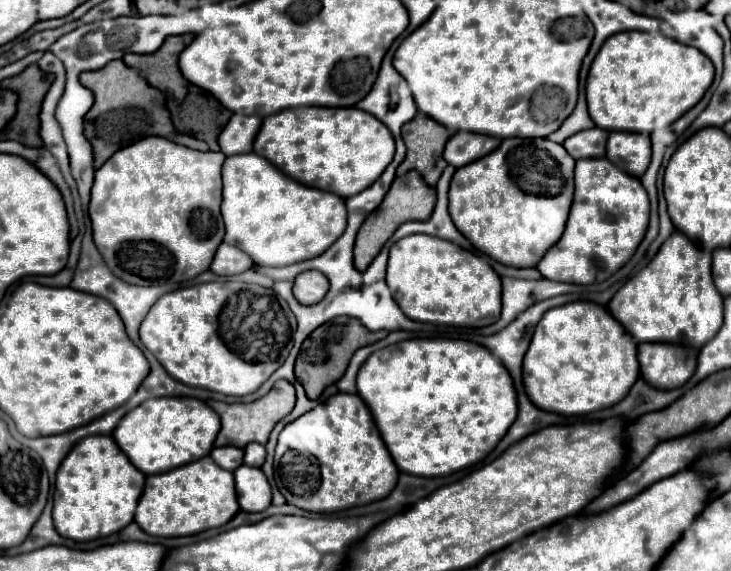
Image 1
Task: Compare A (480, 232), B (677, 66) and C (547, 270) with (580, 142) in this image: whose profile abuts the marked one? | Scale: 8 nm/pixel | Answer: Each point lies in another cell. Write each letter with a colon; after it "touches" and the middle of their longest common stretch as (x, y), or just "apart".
A: touches (568, 152)
B: touches (602, 128)
C: touches (590, 157)

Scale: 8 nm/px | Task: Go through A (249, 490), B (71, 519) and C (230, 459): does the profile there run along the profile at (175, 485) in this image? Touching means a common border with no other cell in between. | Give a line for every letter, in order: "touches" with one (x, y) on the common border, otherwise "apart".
A: touches (235, 491)
B: touches (139, 497)
C: touches (219, 465)

